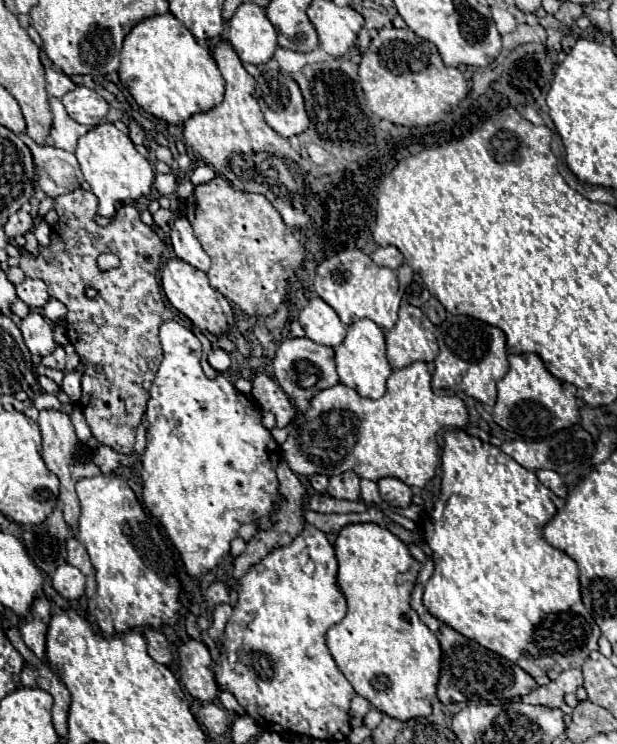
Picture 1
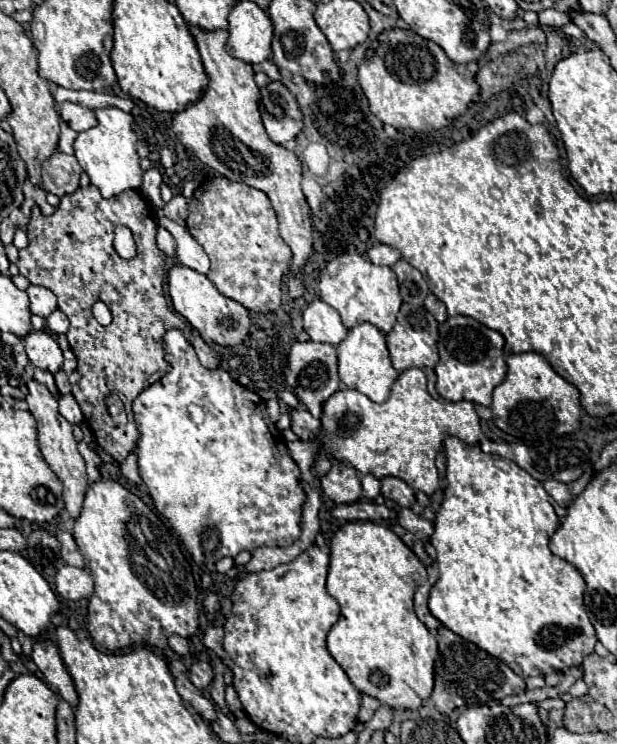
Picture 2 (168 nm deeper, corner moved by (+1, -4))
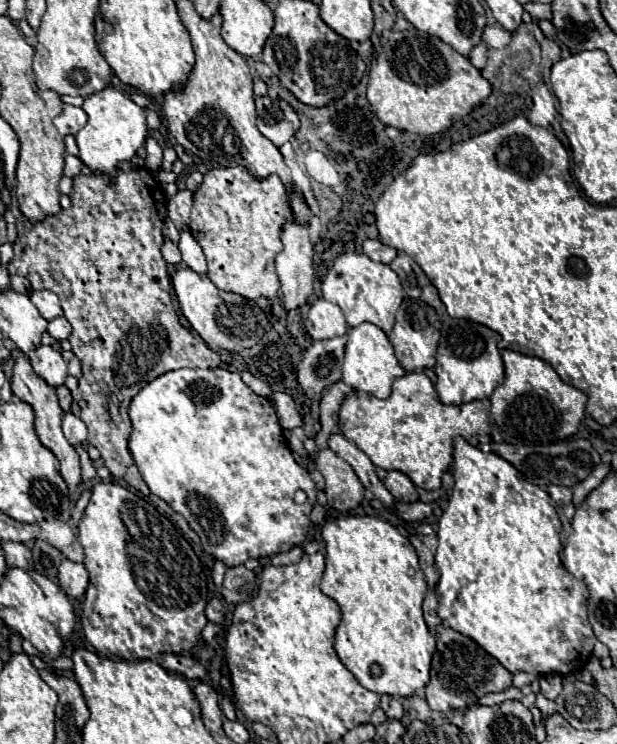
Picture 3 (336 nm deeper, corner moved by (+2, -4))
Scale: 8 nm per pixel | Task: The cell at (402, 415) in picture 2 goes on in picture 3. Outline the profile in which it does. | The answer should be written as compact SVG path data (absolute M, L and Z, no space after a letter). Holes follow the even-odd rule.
M408 373L396 379L392 395L384 401L366 391L354 391L344 399L338 415L342 435L364 451L376 467L402 471L422 489L440 489L442 473L452 463L454 437L464 437L470 445L478 445L480 435L490 433L488 411L482 401L444 405L424 373Z

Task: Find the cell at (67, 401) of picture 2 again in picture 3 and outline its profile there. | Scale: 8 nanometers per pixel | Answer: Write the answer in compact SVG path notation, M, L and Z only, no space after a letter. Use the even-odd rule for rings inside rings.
M66 413L66 415L64 415L62 429L64 429L66 439L68 439L74 447L76 447L76 445L82 445L82 443L86 441L86 425L84 425L74 413Z

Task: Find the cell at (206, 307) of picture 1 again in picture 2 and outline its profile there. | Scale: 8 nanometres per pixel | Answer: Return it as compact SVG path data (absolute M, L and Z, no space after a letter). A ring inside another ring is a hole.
M175 265L169 271L167 285L169 285L169 295L171 295L175 311L181 313L201 333L201 337L205 341L213 341L217 345L229 347L229 345L243 343L243 339L249 335L251 319L247 315L247 309L243 305L239 305L237 301L223 297L205 275L193 271L189 267L183 267L183 265Z

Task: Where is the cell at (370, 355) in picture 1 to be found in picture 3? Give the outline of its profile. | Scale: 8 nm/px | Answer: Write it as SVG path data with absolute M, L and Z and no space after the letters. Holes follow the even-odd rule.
M362 323L348 331L348 345L342 369L342 381L356 391L366 391L378 399L388 399L392 393L392 383L402 377L406 371L398 363L394 349L384 335L384 331L372 323Z

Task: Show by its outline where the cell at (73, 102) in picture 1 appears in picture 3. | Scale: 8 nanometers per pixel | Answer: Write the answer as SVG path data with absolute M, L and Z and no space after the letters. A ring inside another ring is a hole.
M64 105L64 111L54 119L54 125L60 135L76 135L86 125L88 115L80 107Z

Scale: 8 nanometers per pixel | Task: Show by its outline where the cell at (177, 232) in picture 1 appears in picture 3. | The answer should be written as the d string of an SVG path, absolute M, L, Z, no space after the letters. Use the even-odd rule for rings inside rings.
M184 231L184 233L180 235L178 247L180 247L180 253L182 253L182 261L184 261L190 269L194 269L196 273L206 273L208 267L206 267L204 251L202 251L202 247L196 243L196 239L194 239L188 231Z

